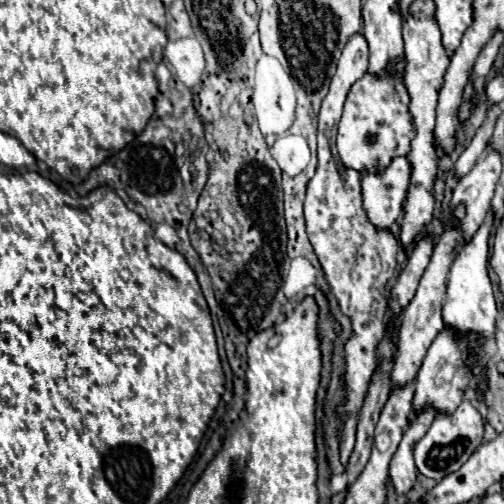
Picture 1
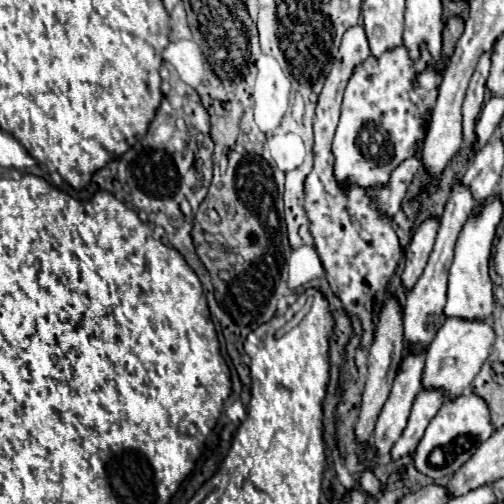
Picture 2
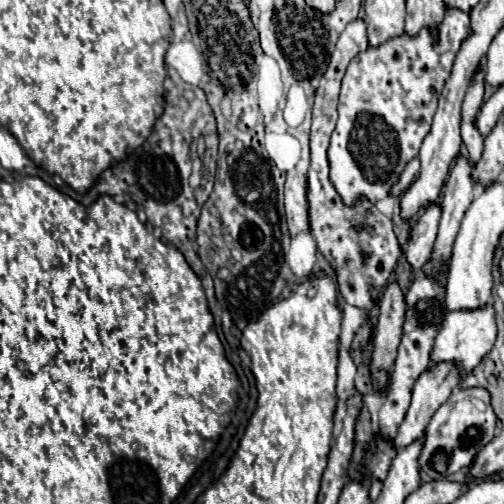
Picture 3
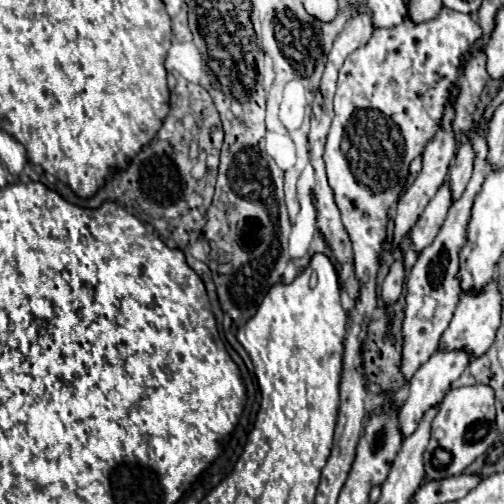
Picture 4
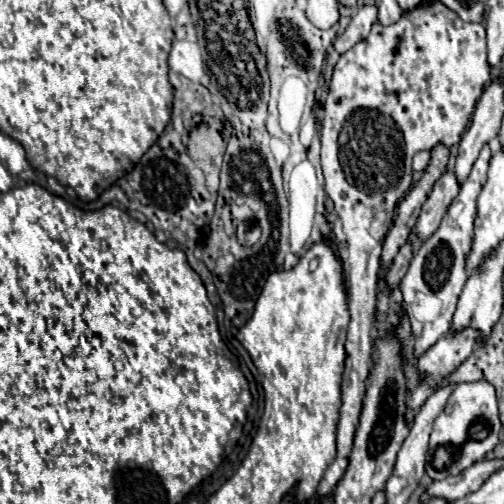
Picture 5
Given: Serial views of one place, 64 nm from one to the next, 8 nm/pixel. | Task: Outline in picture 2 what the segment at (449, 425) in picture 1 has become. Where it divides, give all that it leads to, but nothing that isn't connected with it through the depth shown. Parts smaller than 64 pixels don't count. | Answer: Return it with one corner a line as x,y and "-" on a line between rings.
472,394
460,396
458,400
448,400
442,404
440,412
432,418
430,426
426,428
424,438
418,442
414,452
414,466
418,472
432,480
444,480
452,476
474,454
474,450
490,438
492,430
494,426
490,422
488,406
480,396

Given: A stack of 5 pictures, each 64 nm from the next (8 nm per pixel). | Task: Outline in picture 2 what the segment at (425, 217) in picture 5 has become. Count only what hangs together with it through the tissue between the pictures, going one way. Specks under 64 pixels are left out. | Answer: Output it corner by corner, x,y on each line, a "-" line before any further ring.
434,218
422,222
422,226
414,232
414,238
406,250
406,268
402,272
402,286
406,292
410,292
420,278
420,272
424,272
424,264
428,264
428,256
432,252
434,240
438,232
438,222

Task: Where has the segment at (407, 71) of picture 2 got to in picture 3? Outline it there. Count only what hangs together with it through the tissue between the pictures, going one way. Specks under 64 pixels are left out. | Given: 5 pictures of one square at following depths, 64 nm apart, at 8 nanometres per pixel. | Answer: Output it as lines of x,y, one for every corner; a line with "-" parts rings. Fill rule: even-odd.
448,8
438,26
436,44
424,28
416,38
402,34
380,48
370,46
350,62
340,90
338,124
328,148
330,180
344,204
356,204
360,196
366,196
370,202
386,198
406,162
418,156
420,144
430,132
444,80
450,76
454,56
468,36
468,24
466,12
-
368,146
376,146
374,150
378,152
368,154
372,150
-
376,160
394,164
376,164

